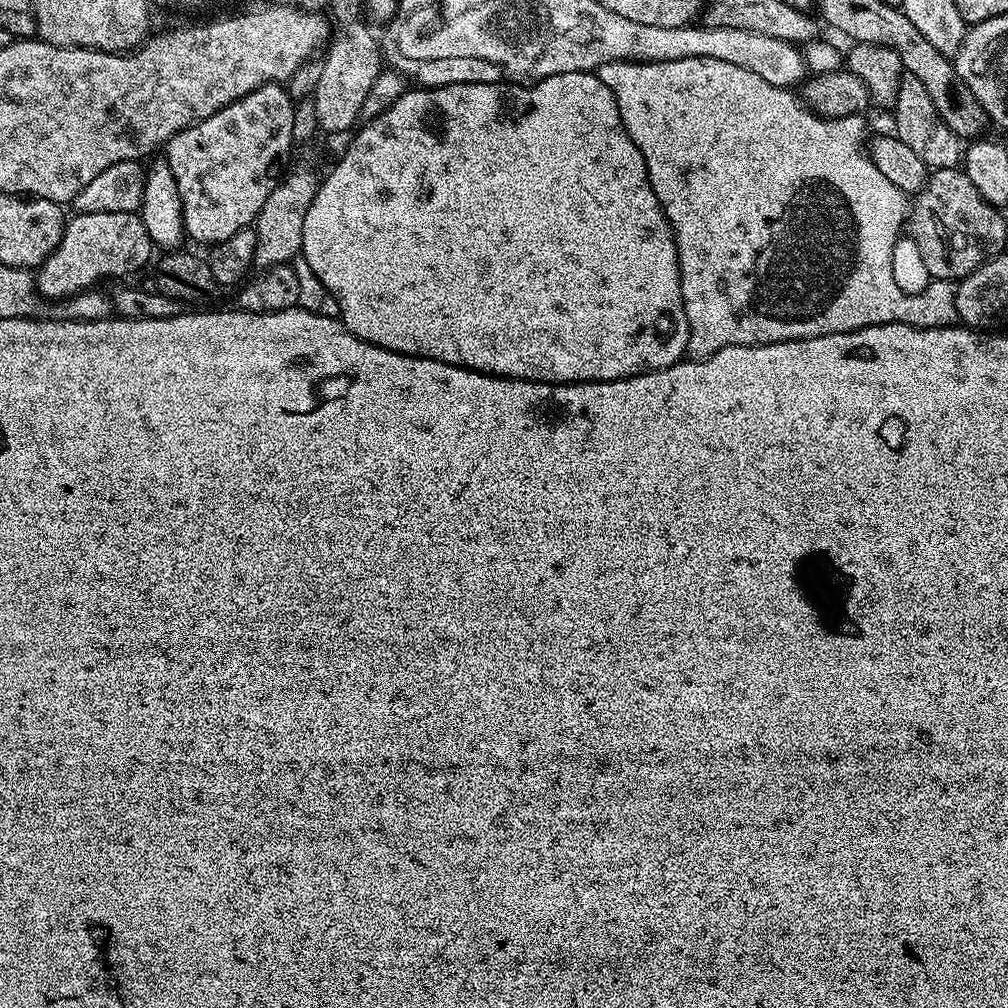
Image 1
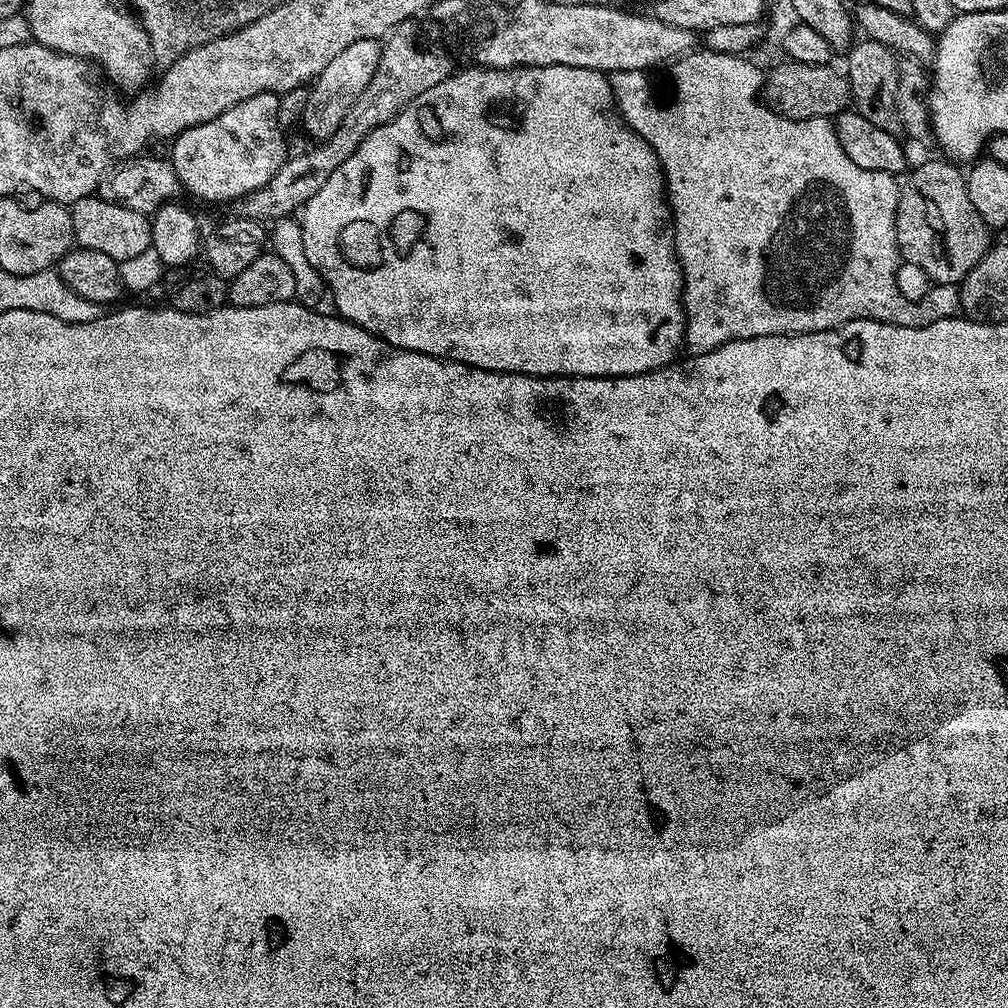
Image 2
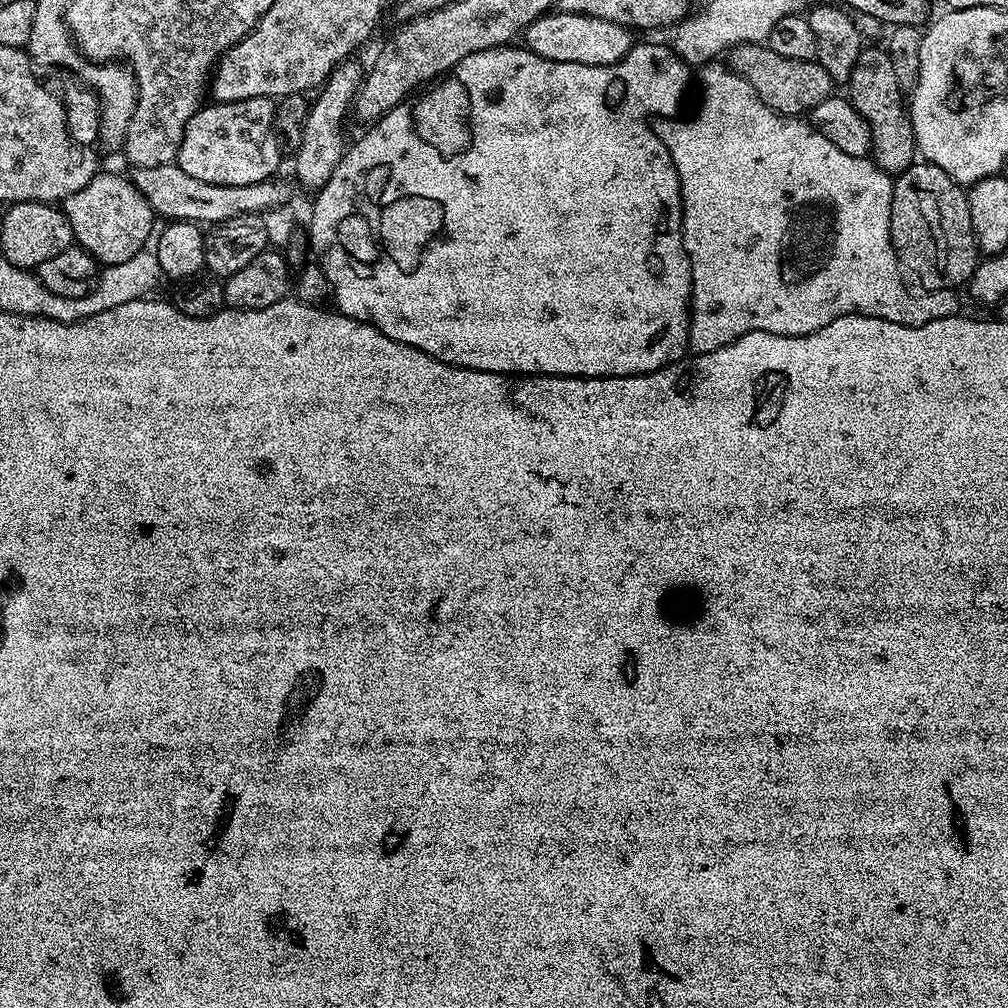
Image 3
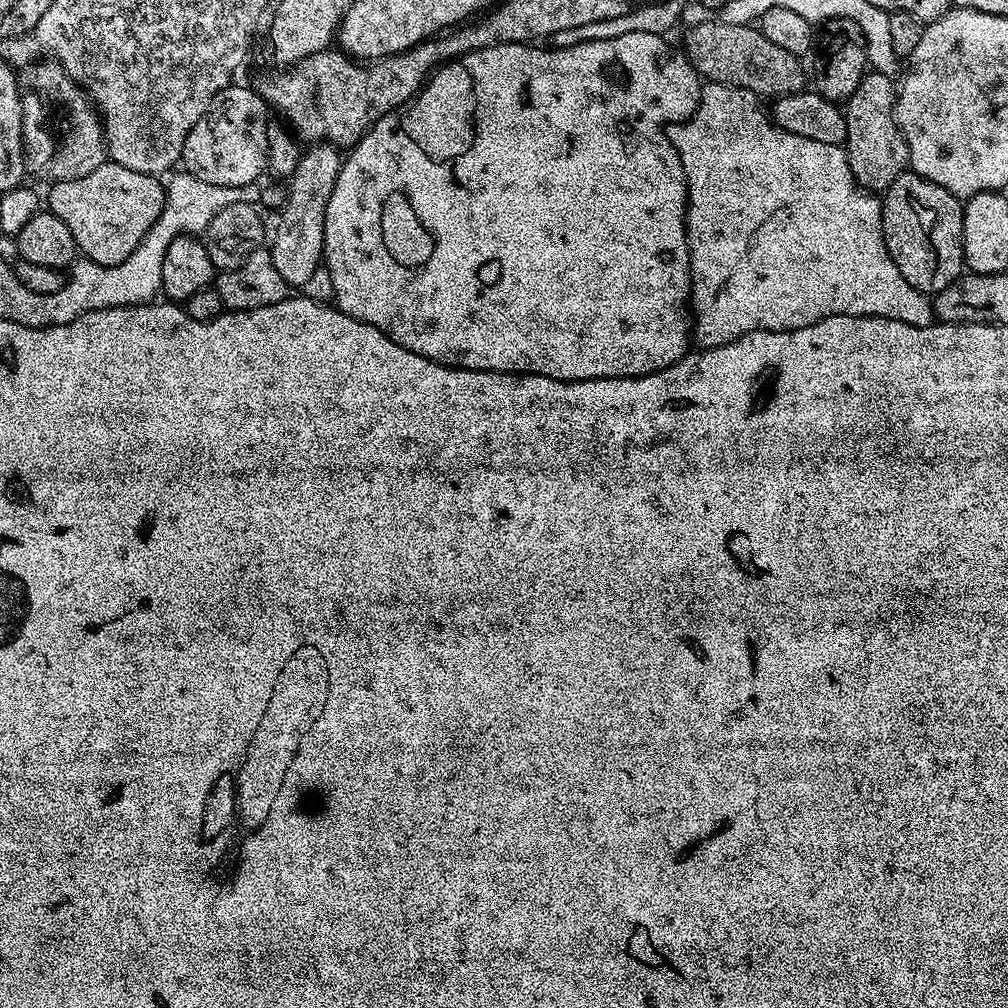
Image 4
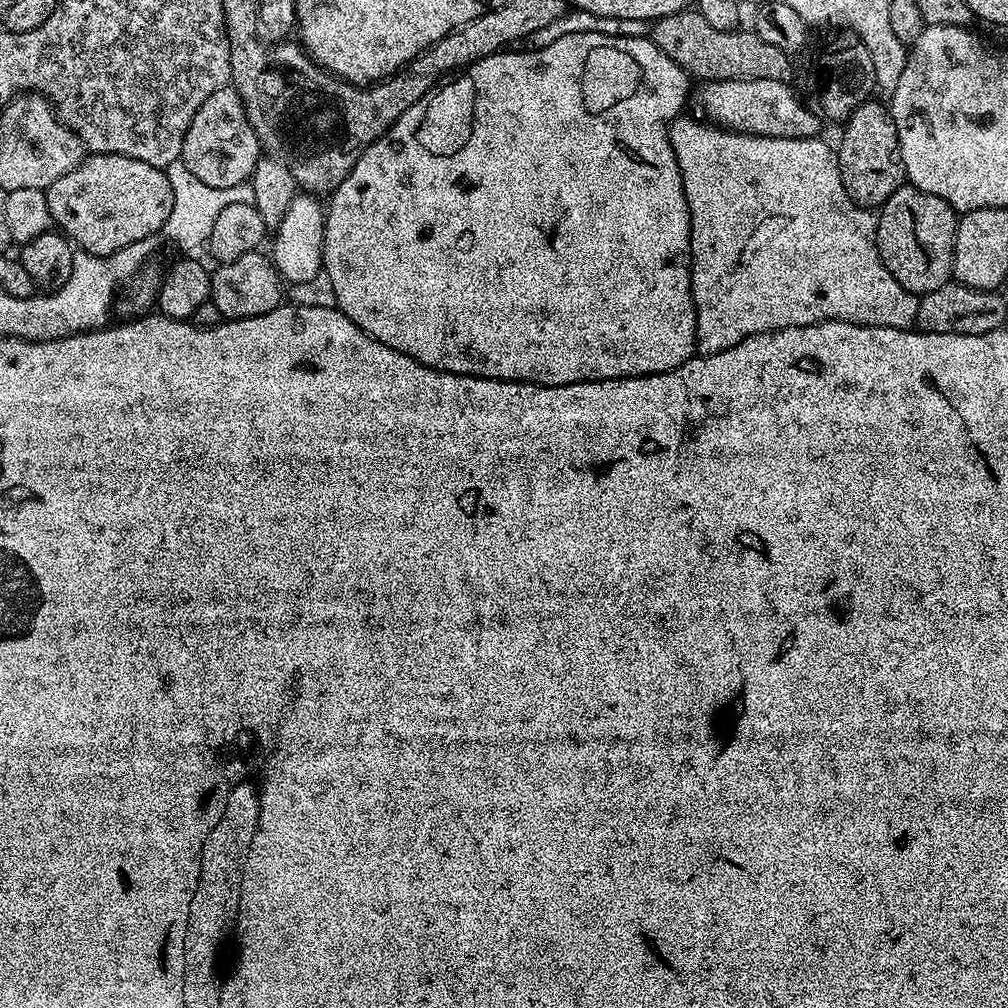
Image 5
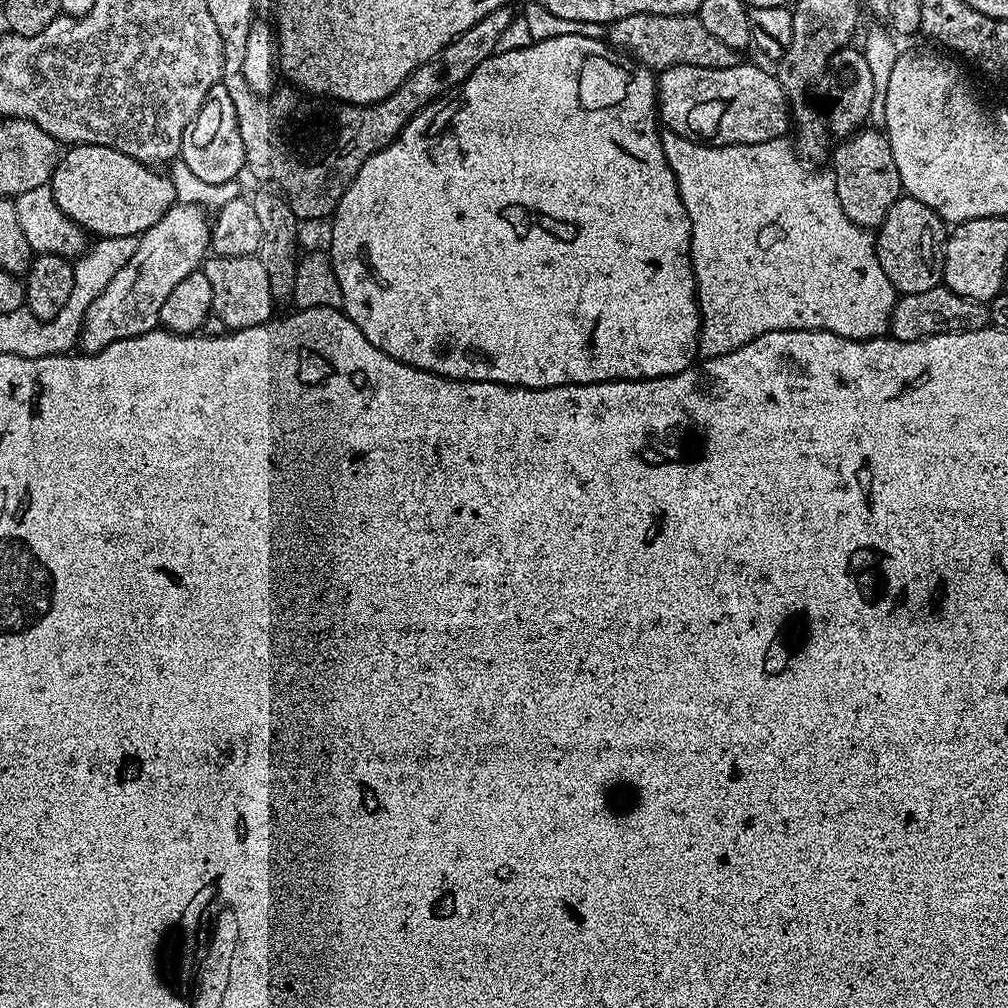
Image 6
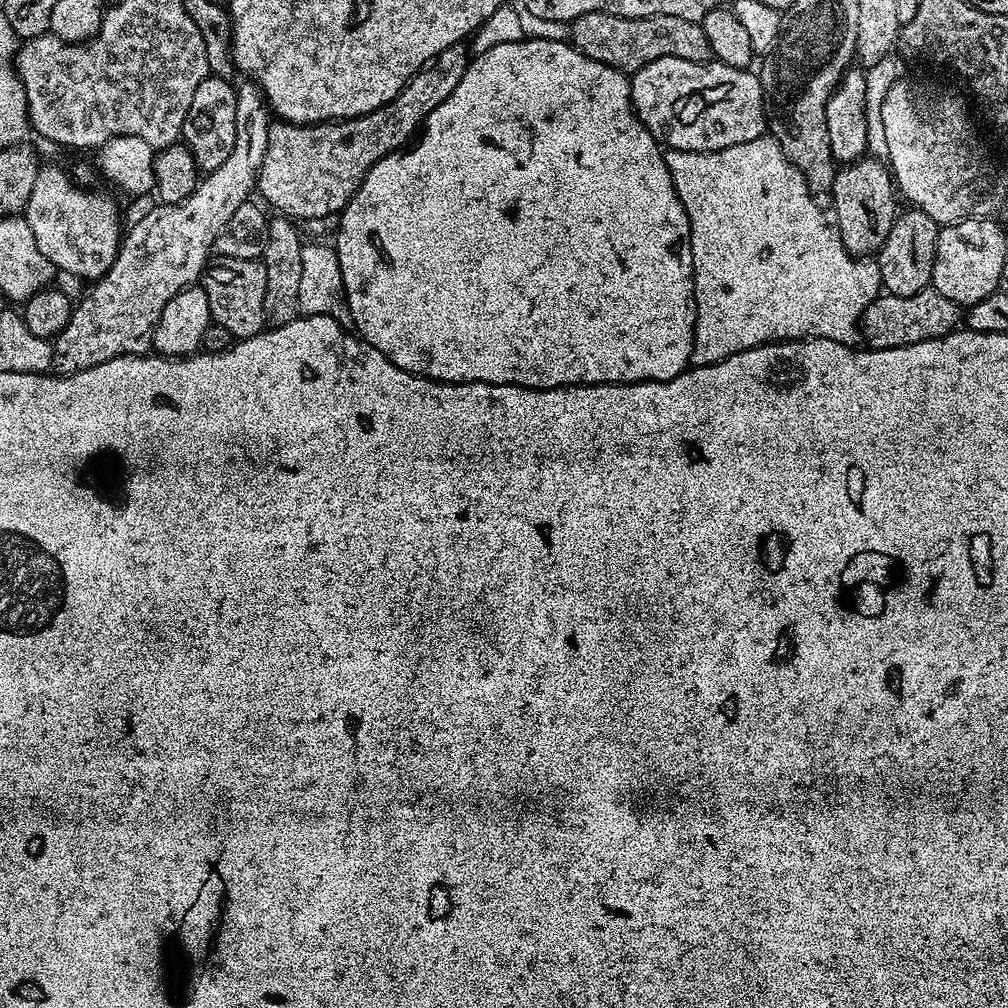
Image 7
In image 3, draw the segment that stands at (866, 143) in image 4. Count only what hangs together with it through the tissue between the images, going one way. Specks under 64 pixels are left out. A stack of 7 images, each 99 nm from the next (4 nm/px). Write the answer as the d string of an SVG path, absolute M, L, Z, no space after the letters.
M865 47L861 51L846 85L846 96L870 126L870 156L876 167L889 174L905 172L917 159L916 139L908 117L905 89L901 88L898 74L894 74L894 65L890 63L887 51L883 47Z

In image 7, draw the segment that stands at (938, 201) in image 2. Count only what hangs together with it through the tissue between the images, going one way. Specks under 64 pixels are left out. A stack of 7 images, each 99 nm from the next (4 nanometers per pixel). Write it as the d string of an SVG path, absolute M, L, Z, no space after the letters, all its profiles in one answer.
M912 206L907 210L909 212L901 211L897 215L894 226L890 226L890 234L886 234L886 242L882 242L875 257L876 265L880 268L883 291L889 296L913 296L932 283L941 225L936 224L934 218L930 218L930 214L921 208Z

